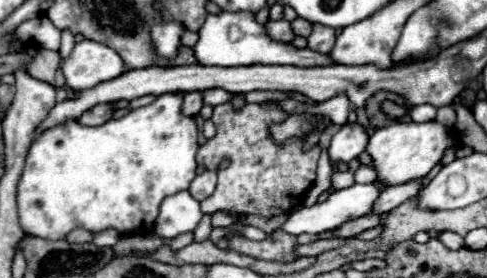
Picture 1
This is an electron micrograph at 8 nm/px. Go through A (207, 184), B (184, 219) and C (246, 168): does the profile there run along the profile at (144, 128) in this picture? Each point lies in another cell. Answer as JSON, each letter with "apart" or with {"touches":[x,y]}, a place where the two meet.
{"A":{"touches":[190,181]},"B":{"touches":[162,202]},"C":{"touches":[196,155]}}

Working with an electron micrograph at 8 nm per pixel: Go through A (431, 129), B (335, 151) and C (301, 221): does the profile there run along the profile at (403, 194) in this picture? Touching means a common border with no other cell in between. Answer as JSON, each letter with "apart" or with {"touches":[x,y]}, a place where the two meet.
{"A":{"touches":[403,184]},"B":"apart","C":{"touches":[375,200]}}

